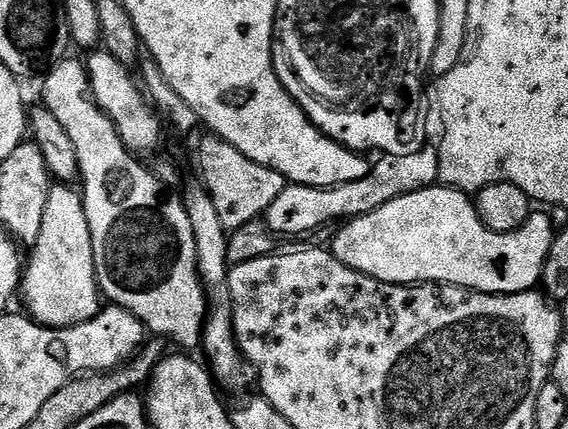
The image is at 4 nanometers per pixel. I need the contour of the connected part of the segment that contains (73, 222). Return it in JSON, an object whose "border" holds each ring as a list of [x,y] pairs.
{"border":[[[56,183],[49,188],[46,211],[42,214],[42,231],[38,231],[36,244],[31,246],[32,258],[29,261],[27,258],[22,269],[22,297],[24,293],[27,316],[50,329],[65,329],[67,325],[88,321],[102,308],[102,294],[96,282],[94,251],[90,239],[90,223],[86,223],[84,198],[72,188],[68,183]]]}

